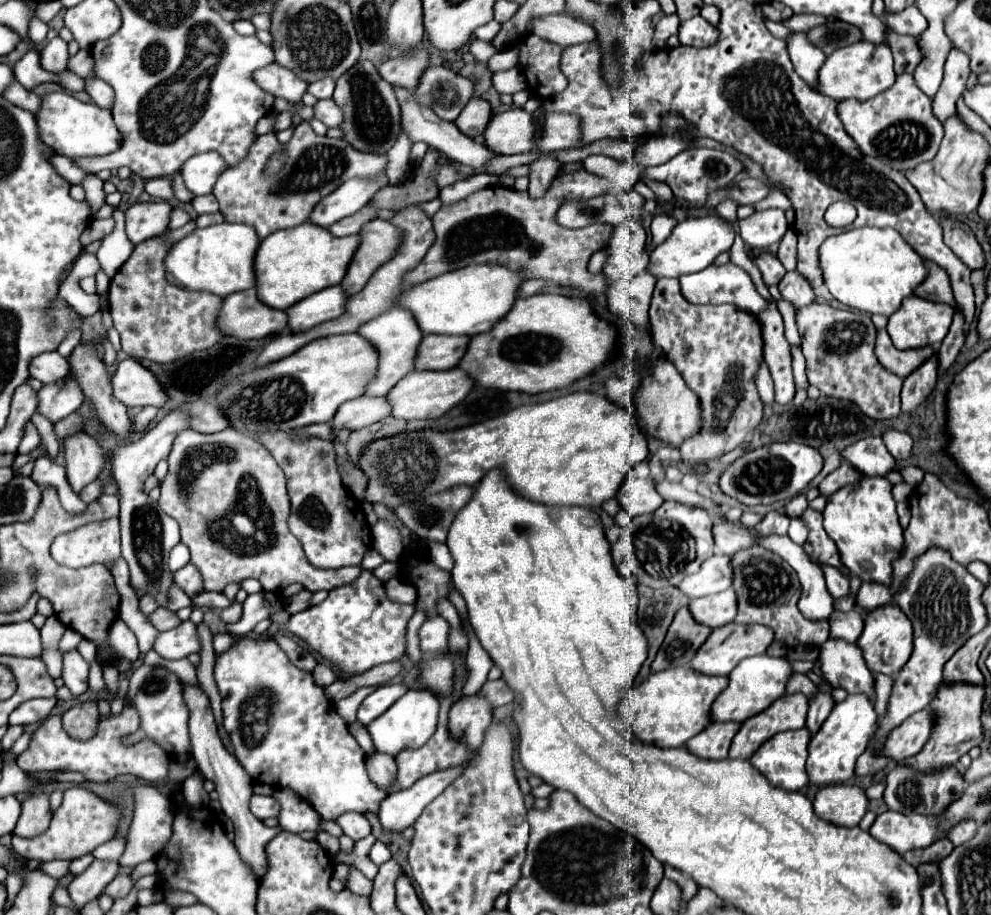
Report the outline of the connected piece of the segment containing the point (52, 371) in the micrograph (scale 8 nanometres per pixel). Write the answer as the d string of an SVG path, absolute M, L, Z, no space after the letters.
M59 351L41 353L31 361L31 377L41 383L63 383L69 375L69 361Z

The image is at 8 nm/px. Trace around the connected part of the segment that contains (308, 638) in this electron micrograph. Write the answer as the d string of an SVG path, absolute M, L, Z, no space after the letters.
M363 571L353 583L329 591L323 603L293 615L283 627L275 623L273 627L289 629L343 673L365 673L375 665L397 661L405 653L407 621L413 613L413 605L395 605L387 601L383 583L371 571Z

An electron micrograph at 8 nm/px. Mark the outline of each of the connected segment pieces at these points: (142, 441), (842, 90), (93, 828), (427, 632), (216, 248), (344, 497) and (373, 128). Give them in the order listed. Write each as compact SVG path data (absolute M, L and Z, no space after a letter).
M171 411L167 417L163 417L153 429L143 433L137 441L117 447L111 455L111 471L113 477L123 489L119 493L119 529L121 529L121 557L127 561L131 571L129 585L137 591L143 591L143 595L149 595L157 601L159 607L167 609L169 603L169 589L173 585L173 575L167 569L167 557L169 551L179 543L179 525L175 519L167 517L159 507L157 501L149 499L147 493L143 493L145 479L155 471L155 465L165 459L171 451L171 445L175 437L189 429L189 415L185 411Z
M859 41L855 45L833 51L825 59L825 63L819 69L817 85L813 89L835 101L843 101L851 97L857 101L867 101L879 95L881 91L889 89L893 81L895 81L895 71L893 71L893 57L889 45L871 45L869 41Z
M71 787L63 793L63 803L53 813L53 819L51 819L47 833L43 833L43 837L35 837L33 841L27 841L27 839L13 835L13 849L23 859L37 859L37 861L65 859L65 861L73 861L73 859L79 859L83 855L93 853L95 847L113 839L117 823L119 823L119 809L117 807L99 799L97 795L93 795L91 791L87 791L83 787Z
M433 617L423 623L419 629L419 639L421 639L421 651L447 651L447 633L449 625L443 617Z
M221 223L205 229L195 229L191 235L175 243L165 257L169 281L183 289L209 291L219 297L227 297L237 291L255 287L255 253L259 249L259 235L251 225Z
M295 431L257 433L255 439L273 455L287 477L287 491L291 499L291 515L287 519L289 531L301 541L311 565L319 569L339 569L359 565L365 551L371 547L371 531L365 519L361 501L343 485L331 441L323 439L293 439Z
M359 61L343 77L339 77L333 101L343 111L343 123L339 125L343 131L341 139L353 149L363 153L387 153L393 147L397 135L401 133L401 109L393 87L379 77L375 65L369 61Z

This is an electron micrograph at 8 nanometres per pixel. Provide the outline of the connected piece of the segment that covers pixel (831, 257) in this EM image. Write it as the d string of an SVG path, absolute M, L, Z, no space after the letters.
M849 229L839 235L827 237L819 247L819 267L823 271L823 283L829 293L851 309L865 313L891 315L899 309L905 297L913 295L913 289L923 283L927 269L923 259L895 233L895 229Z

